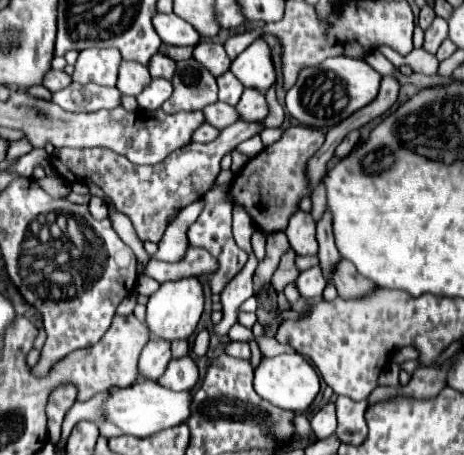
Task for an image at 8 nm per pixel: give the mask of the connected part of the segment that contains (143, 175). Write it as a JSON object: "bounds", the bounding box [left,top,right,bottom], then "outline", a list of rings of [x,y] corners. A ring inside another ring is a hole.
{"bounds":[50,121,264,241],"outline":[[[236,121],[234,125],[222,129],[220,137],[212,143],[188,143],[186,147],[170,153],[170,157],[158,165],[134,165],[126,161],[126,157],[102,147],[54,149],[50,163],[68,183],[96,183],[104,195],[112,199],[116,209],[130,217],[140,241],[160,241],[168,225],[168,215],[184,209],[192,201],[200,199],[208,189],[212,189],[222,157],[242,141],[260,135],[262,129],[264,125],[260,121]]]}

